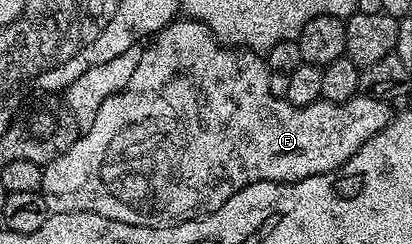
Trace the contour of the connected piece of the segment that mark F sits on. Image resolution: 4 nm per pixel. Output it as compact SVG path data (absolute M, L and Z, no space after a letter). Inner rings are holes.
M188 18L174 19L160 32L152 37L153 45L146 47L139 58L139 64L127 86L119 93L107 97L99 108L95 124L90 129L82 131L62 156L57 156L50 164L44 165L45 173L41 183L41 196L47 202L50 213L55 212L90 212L103 218L111 218L125 224L138 224L155 228L180 222L194 214L208 214L227 202L235 194L239 194L247 186L259 182L275 182L276 184L291 184L295 180L311 178L324 172L334 172L342 168L349 159L362 148L370 138L379 134L391 122L390 105L373 96L358 94L352 100L342 104L332 104L329 100L316 100L311 106L292 108L289 101L271 94L268 75L263 74L263 60L256 52L244 48L226 46L213 39L208 28L195 20Z

